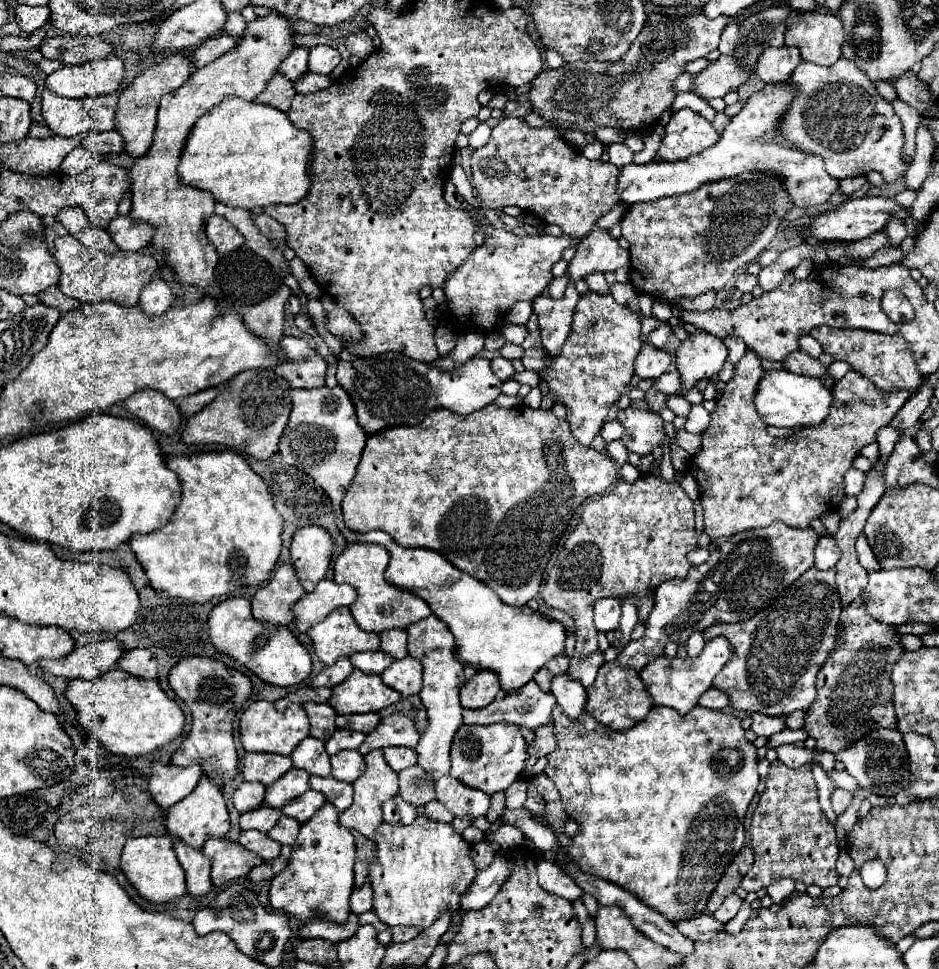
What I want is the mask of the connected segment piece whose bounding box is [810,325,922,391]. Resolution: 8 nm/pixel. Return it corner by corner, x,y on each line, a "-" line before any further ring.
828,325
814,327
810,335
818,339
824,353
832,355
834,361
850,363
856,373
870,379
880,391
914,391
922,383
922,373
914,363
914,353
900,335
882,335
866,329
834,329

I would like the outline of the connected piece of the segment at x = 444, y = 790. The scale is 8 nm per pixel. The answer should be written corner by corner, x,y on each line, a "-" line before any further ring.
450,775
436,781
436,799
442,801
456,817
480,817
486,815
490,807
490,797
486,793
466,787

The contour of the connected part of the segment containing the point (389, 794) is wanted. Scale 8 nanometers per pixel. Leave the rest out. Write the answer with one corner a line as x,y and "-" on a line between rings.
380,749
370,751
364,757
364,761
366,761
364,775
352,783
352,787
354,787
354,803
346,811
340,813
340,823
344,827
360,831
368,839
374,839
376,829
382,823
382,803
392,799
398,793
398,775
394,771
390,771
390,767
388,767
388,763
386,763

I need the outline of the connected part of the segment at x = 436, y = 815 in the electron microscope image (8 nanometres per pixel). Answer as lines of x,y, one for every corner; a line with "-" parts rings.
430,801
424,807
424,815
428,815
430,819
444,821
444,823
450,823
454,819
454,815
450,815
450,811
446,811
446,807
442,807
442,803
438,803
438,801

